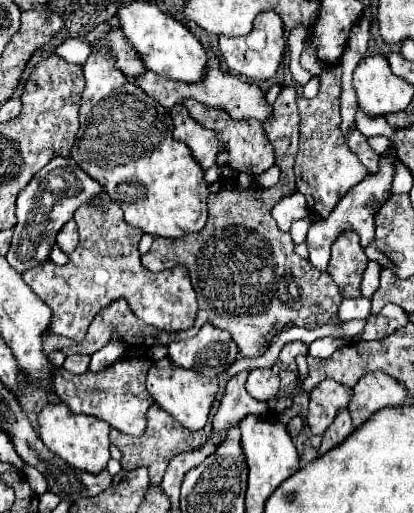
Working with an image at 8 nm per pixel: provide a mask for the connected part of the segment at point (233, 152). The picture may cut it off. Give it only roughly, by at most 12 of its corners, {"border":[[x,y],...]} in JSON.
{"border":[[196,99],[188,113],[216,131],[218,165],[252,177],[274,165],[260,121],[236,123]]}

